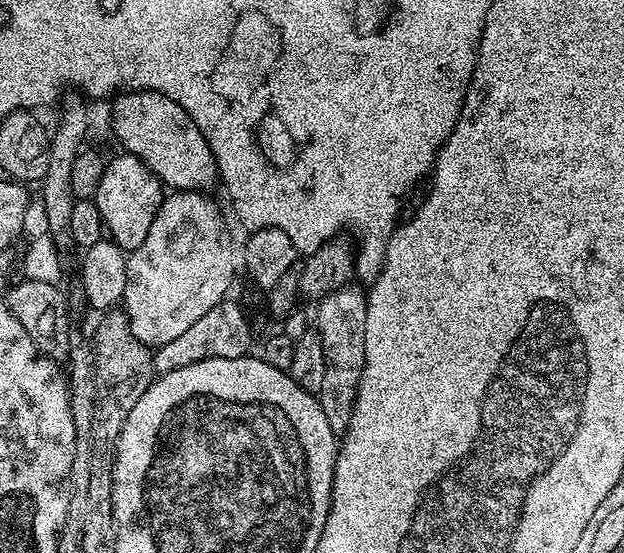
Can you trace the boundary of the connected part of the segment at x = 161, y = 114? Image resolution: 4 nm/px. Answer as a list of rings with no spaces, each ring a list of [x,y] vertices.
[[[139,89],[117,94],[113,98],[112,104],[114,104],[114,118],[111,119],[110,125],[114,128],[115,139],[122,144],[121,148],[125,152],[131,153],[136,159],[143,161],[157,175],[167,190],[210,191],[214,184],[216,186],[219,184],[220,178],[216,159],[212,155],[200,127],[196,127],[196,123],[192,123],[188,111],[184,111],[184,107],[180,107],[180,103],[168,99],[168,95]]]

